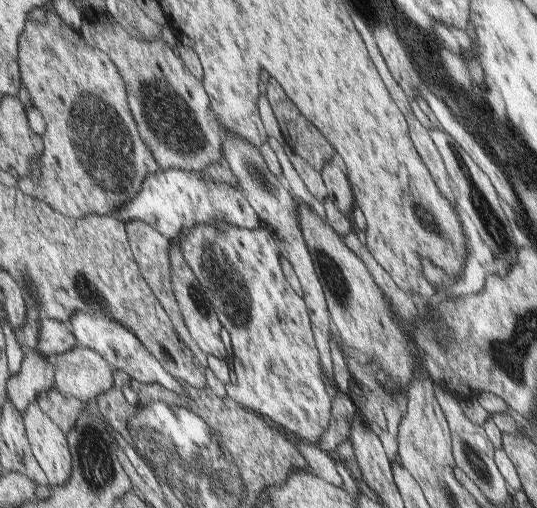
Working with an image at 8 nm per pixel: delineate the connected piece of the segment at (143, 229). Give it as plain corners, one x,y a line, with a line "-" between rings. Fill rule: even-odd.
135,219
134,221
128,221
125,224
125,232
128,236
129,246
133,252
134,259
140,264
141,275
144,276
145,282
149,284
153,290
153,294
157,296
161,302
161,306
169,314
169,318
173,322
173,326
177,330
177,334
184,342
188,350
192,350
192,354
196,356
196,360
200,360
202,366
208,366
206,364
206,356
204,352
200,351
198,344
194,342
192,336
188,333
186,326
184,325
178,304
175,300
175,295
171,286
171,264
169,256
170,241
168,241
162,234
159,234
152,226
145,224
142,220

